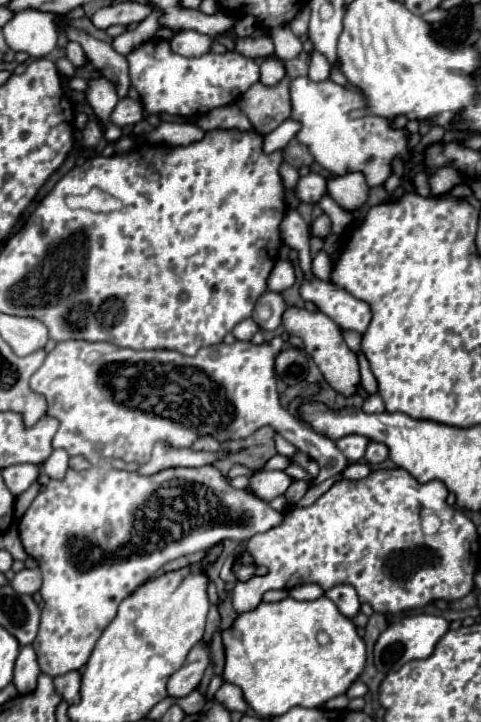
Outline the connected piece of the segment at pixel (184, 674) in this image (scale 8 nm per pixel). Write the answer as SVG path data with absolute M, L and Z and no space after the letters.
M201 640L189 650L185 664L167 682L169 696L183 698L183 696L187 696L189 692L193 692L199 686L199 682L203 678L203 672L209 666L209 660L211 660L209 644L211 642Z

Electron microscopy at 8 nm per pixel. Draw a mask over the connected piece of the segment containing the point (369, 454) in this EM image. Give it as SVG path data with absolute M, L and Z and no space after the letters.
M371 442L371 444L367 446L367 450L365 450L365 460L367 460L369 464L379 464L379 462L387 460L387 456L389 456L389 450L387 450L385 444Z

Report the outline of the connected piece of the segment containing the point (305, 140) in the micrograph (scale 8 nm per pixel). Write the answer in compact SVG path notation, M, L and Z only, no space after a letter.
M299 76L291 80L291 104L293 104L293 114L291 118L301 122L303 128L297 134L297 140L309 148L313 154L315 162L319 162L325 170L331 174L345 174L345 172L363 172L367 178L369 186L381 186L385 180L391 176L391 160L401 156L405 162L409 160L409 150L407 150L407 130L393 130L389 128L391 120L379 118L379 116L363 116L363 118L351 118L351 110L363 108L365 98L357 90L345 90L343 86L323 80L323 82L311 82L307 76Z

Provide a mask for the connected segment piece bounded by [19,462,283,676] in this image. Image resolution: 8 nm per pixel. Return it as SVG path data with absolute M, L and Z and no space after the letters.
M101 462L99 466L93 466L89 470L83 470L83 472L77 472L77 470L67 470L65 478L63 480L51 480L45 490L39 492L39 496L33 500L33 504L29 506L29 510L25 512L21 524L19 524L19 536L21 536L21 542L23 542L23 548L25 552L37 560L41 572L43 572L43 586L41 586L41 596L43 596L43 612L41 612L41 626L39 626L39 634L33 642L33 648L37 652L37 660L39 660L39 666L41 666L41 672L49 674L49 676L59 676L59 674L65 674L69 670L79 670L83 668L83 664L87 662L87 658L91 656L93 648L95 648L95 642L99 640L101 632L107 628L107 624L113 620L115 612L117 612L117 606L121 604L121 600L125 596L129 596L137 586L141 586L153 572L157 572L163 564L175 560L175 558L181 558L181 556L187 556L187 554L193 554L193 552L199 552L199 550L207 550L223 540L233 540L233 542L247 542L253 534L259 534L259 532L267 532L269 528L277 526L281 522L283 514L273 510L269 506L269 502L265 500L259 500L251 494L247 494L245 490L235 490L233 486L227 484L225 476L215 468L215 466L201 466L201 468L167 468L167 470L161 470L153 476L141 476L137 472L125 472L125 470L115 470L111 468L111 464L107 462Z

